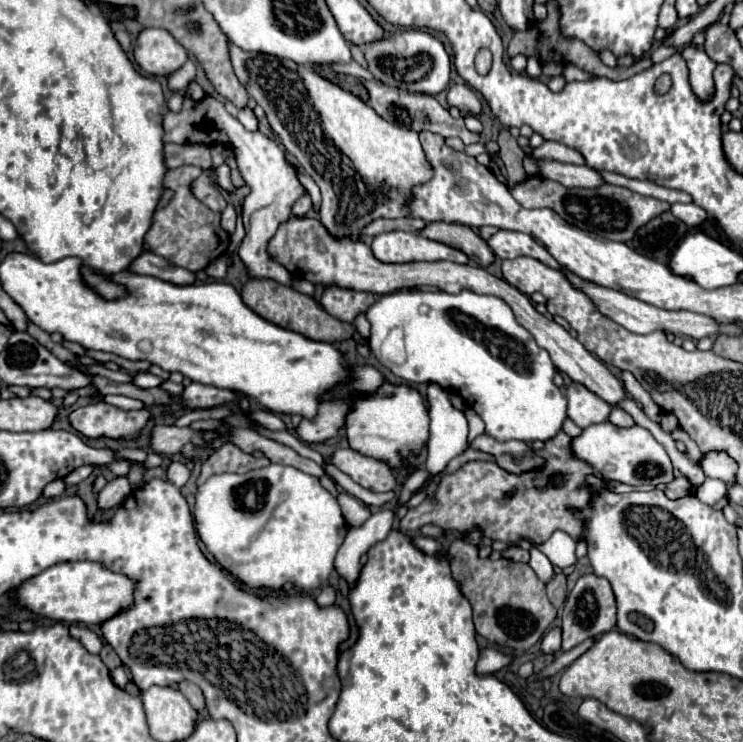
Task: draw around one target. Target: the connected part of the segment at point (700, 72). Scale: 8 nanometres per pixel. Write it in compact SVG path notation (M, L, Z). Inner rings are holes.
M686 45L684 49L680 49L680 55L686 59L690 69L692 93L704 103L710 101L715 90L713 80L715 62L704 53L704 49L698 49L694 45Z

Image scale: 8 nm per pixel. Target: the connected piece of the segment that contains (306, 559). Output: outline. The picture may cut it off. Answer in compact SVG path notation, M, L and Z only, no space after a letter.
M268 465L268 467L262 467L262 469L254 469L254 471L248 471L248 473L220 473L220 475L212 475L206 483L202 483L196 491L196 507L194 507L194 525L196 525L196 531L198 531L198 537L204 541L206 549L214 555L216 563L226 569L228 573L232 573L240 583L244 583L246 587L250 589L280 589L284 583L292 583L294 587L298 587L300 591L304 589L304 593L310 593L318 587L322 587L328 579L328 575L332 573L334 569L334 557L336 557L336 551L338 547L342 545L344 537L346 537L346 531L348 531L348 525L342 517L342 511L340 511L340 505L336 501L336 497L332 497L322 485L320 485L320 479L314 477L314 475L308 475L296 467L290 467L290 465Z

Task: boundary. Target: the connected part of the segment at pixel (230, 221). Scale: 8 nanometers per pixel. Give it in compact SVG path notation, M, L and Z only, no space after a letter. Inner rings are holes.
M228 205L224 211L222 211L222 227L228 231L228 233L234 233L236 229L236 211L232 205Z

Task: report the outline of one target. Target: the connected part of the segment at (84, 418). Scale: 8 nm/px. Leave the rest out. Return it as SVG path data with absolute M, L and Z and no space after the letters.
M104 401L92 403L72 411L72 427L86 437L112 437L112 439L132 439L146 425L148 411L122 411Z

